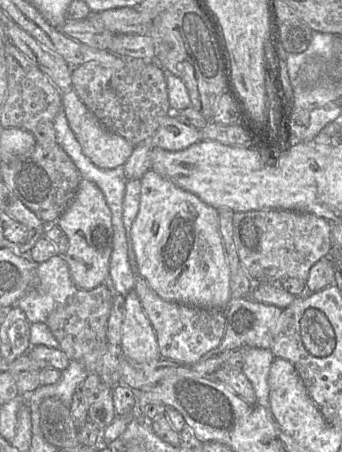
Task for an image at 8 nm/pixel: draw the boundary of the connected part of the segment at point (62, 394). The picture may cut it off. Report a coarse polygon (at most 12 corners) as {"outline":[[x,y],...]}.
{"outline":[[70,360],[55,384],[41,384],[29,403],[54,397],[70,408],[87,375]]}

